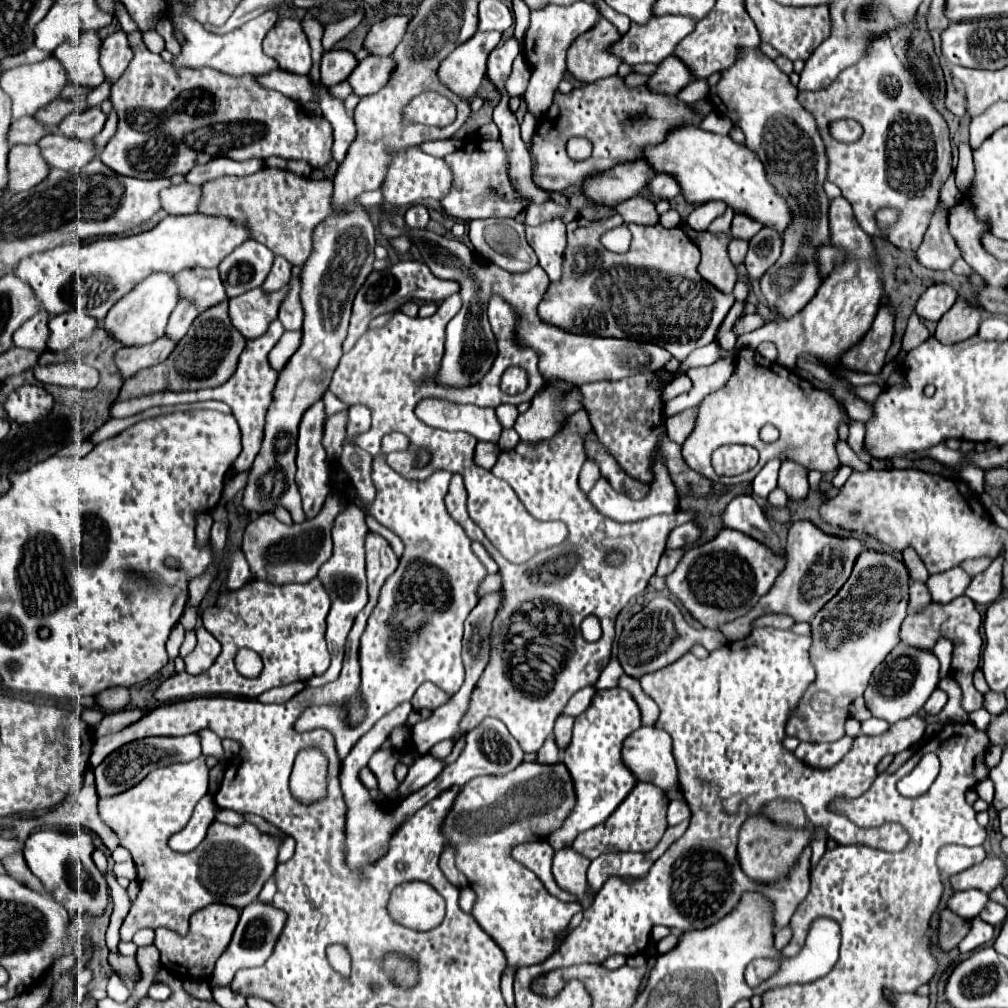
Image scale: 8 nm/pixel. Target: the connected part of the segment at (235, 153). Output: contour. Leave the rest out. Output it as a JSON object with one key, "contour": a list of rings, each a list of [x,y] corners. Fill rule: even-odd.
{"contour":[[[129,33],[129,43],[135,53],[125,73],[111,87],[111,103],[119,115],[117,133],[107,141],[99,159],[119,175],[137,179],[159,179],[173,175],[187,175],[195,165],[205,165],[211,159],[229,157],[235,161],[245,159],[293,159],[307,161],[311,169],[325,169],[333,159],[333,127],[323,117],[303,113],[301,107],[275,89],[265,89],[253,75],[227,75],[211,67],[181,69],[181,73],[169,73],[169,65],[161,55],[151,53],[143,43],[143,33]]]}

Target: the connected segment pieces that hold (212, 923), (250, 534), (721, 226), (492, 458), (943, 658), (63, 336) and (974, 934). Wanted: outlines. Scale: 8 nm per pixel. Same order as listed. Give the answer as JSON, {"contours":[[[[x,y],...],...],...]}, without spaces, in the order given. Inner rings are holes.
{"contours":[[[[211,903],[203,909],[199,909],[197,913],[193,913],[191,917],[191,927],[187,935],[179,935],[173,933],[171,929],[159,927],[155,929],[155,947],[161,953],[161,963],[165,965],[165,957],[179,967],[179,971],[183,973],[183,977],[191,977],[191,979],[209,979],[213,975],[215,969],[215,961],[221,957],[221,953],[225,951],[225,947],[231,941],[233,929],[237,927],[241,911],[237,907],[225,905],[225,903]]],[[[333,489],[321,513],[313,519],[307,519],[305,523],[297,525],[285,525],[281,523],[273,513],[259,513],[257,519],[249,521],[245,535],[243,535],[243,553],[249,561],[253,579],[261,577],[269,583],[283,585],[283,583],[305,583],[311,581],[319,567],[333,555],[333,543],[331,543],[331,529],[335,517],[347,507],[347,501],[341,491]]],[[[727,207],[727,211],[725,211],[721,217],[717,217],[717,219],[713,221],[713,225],[709,225],[707,231],[729,231],[729,229],[731,229],[733,213],[735,213],[735,211],[733,211],[731,207]]],[[[480,441],[477,443],[477,453],[475,453],[475,459],[477,459],[477,463],[479,463],[481,467],[491,469],[491,467],[495,465],[497,457],[499,457],[499,447],[497,447],[495,443]]],[[[939,639],[933,648],[933,653],[935,653],[940,663],[940,680],[943,679],[950,671],[952,651],[953,643],[949,641],[949,639]]],[[[73,309],[53,317],[49,321],[49,329],[49,349],[67,351],[75,341],[89,339],[91,333],[97,329],[97,321],[93,317],[87,317],[83,309]]],[[[975,917],[973,925],[971,925],[971,931],[959,943],[959,951],[965,955],[965,953],[969,953],[969,951],[973,951],[973,949],[977,949],[981,945],[991,943],[993,937],[995,937],[995,927],[989,925],[989,923],[985,923],[985,921],[981,921],[979,917]]]]}

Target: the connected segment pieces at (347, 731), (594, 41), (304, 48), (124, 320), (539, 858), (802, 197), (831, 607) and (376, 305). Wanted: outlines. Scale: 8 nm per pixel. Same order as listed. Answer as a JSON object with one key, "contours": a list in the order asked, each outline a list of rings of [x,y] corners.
{"contours":[[[[375,457],[373,477],[377,495],[371,503],[363,503],[354,489],[348,491],[347,501],[365,509],[381,525],[399,535],[405,543],[405,553],[397,571],[385,581],[379,603],[361,637],[359,699],[365,703],[365,719],[357,725],[349,725],[345,707],[313,705],[307,707],[295,723],[297,731],[317,727],[329,729],[341,759],[383,715],[397,705],[411,701],[421,683],[435,681],[447,695],[459,691],[465,681],[465,667],[461,661],[463,623],[479,601],[479,583],[487,577],[487,569],[471,549],[471,539],[461,525],[453,521],[443,503],[453,473],[439,469],[425,481],[409,481],[399,473],[393,473],[381,457]]],[[[601,19],[593,29],[589,29],[589,33],[577,37],[577,41],[569,47],[569,73],[585,83],[617,75],[623,61],[619,57],[609,57],[607,51],[609,45],[617,43],[617,37],[621,37],[619,31],[607,19]]],[[[283,19],[277,23],[275,29],[271,29],[271,33],[265,37],[263,51],[279,63],[279,69],[295,75],[311,73],[311,47],[299,19]]],[[[151,273],[147,279],[137,283],[127,295],[123,295],[107,313],[103,327],[113,331],[113,335],[125,345],[147,345],[161,337],[167,327],[167,319],[173,313],[175,305],[179,303],[179,285],[173,273]]],[[[531,841],[531,843],[521,843],[517,847],[513,847],[511,851],[511,857],[525,865],[527,869],[531,869],[541,881],[543,885],[553,893],[557,895],[561,901],[577,901],[577,895],[573,893],[567,893],[563,891],[555,879],[553,879],[553,873],[551,873],[551,857],[553,857],[553,847],[547,843],[547,841]]],[[[757,49],[741,53],[737,65],[721,71],[721,81],[709,93],[709,103],[745,133],[745,147],[759,157],[769,183],[789,205],[791,223],[785,229],[783,253],[761,277],[761,291],[769,307],[775,307],[785,319],[801,311],[817,293],[823,281],[817,251],[831,237],[829,197],[823,189],[829,159],[815,117],[797,101],[797,93],[797,87],[791,85],[775,61]]],[[[865,549],[859,559],[855,561],[853,573],[849,581],[843,585],[843,589],[823,605],[823,609],[815,615],[811,621],[813,629],[813,645],[811,645],[811,661],[817,671],[817,679],[809,689],[805,691],[805,697],[801,699],[801,705],[797,707],[797,713],[789,719],[787,735],[793,735],[801,741],[839,741],[845,737],[845,721],[849,719],[849,705],[855,697],[861,697],[865,691],[865,685],[869,685],[873,669],[889,655],[889,651],[901,641],[901,625],[909,613],[909,569],[905,567],[903,559],[875,551]]],[[[399,261],[389,265],[383,271],[373,271],[367,281],[363,283],[363,287],[359,289],[355,301],[353,301],[353,315],[351,315],[351,323],[349,323],[349,335],[345,339],[345,347],[343,353],[351,351],[353,345],[357,343],[357,339],[367,331],[369,323],[385,313],[393,313],[395,309],[399,309],[403,303],[407,303],[409,299],[417,299],[417,301],[443,301],[445,297],[449,297],[451,293],[457,293],[459,285],[455,281],[443,281],[437,279],[429,267],[425,263],[419,261]]]]}

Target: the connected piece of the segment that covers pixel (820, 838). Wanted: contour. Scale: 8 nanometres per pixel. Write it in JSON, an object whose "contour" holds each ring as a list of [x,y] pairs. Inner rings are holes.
{"contour":[[[751,817],[749,821],[745,821],[739,833],[739,863],[747,877],[751,877],[757,883],[769,885],[789,877],[789,873],[793,871],[801,855],[801,849],[807,845],[813,845],[813,867],[815,867],[825,853],[825,843],[827,843],[827,837],[823,829],[815,829],[815,831],[781,829],[779,825],[773,825],[771,821],[767,821],[765,817]]]}

